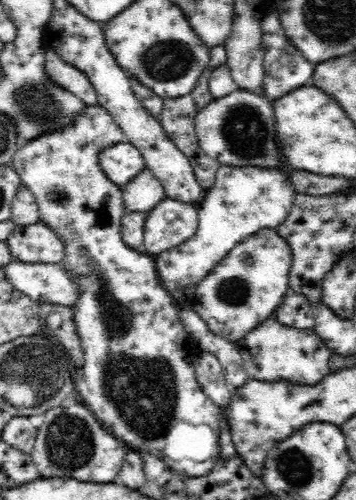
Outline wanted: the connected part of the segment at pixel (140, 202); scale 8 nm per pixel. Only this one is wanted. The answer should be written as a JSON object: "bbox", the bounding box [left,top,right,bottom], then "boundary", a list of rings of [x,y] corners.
{"bbox":[121,167,166,213],"boundary":[[[145,167],[141,172],[121,186],[125,212],[148,213],[166,198],[161,181]]]}

